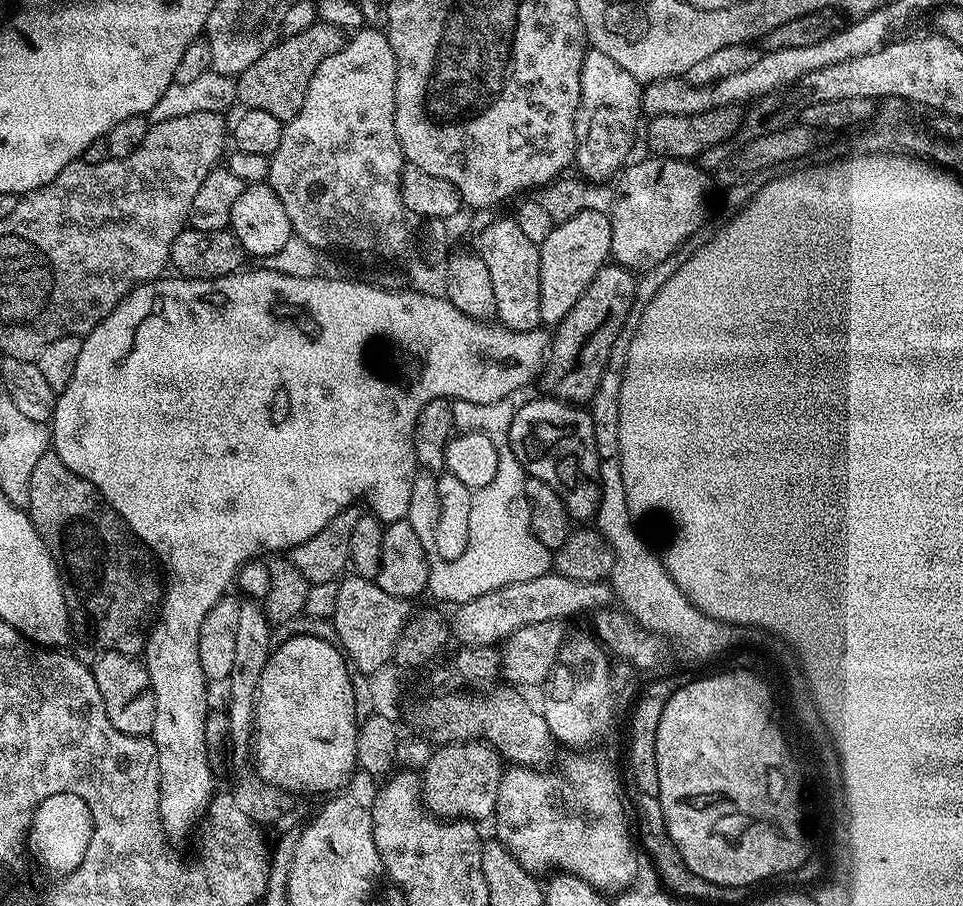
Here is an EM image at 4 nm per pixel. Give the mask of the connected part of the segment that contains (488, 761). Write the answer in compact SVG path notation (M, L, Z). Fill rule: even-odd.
M453 742L431 753L422 768L422 804L431 815L447 822L481 822L496 810L498 786L502 775L502 757L487 742Z

